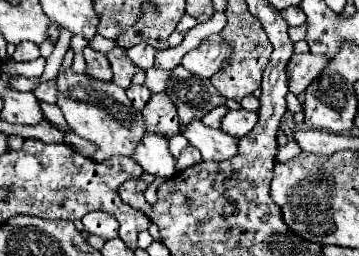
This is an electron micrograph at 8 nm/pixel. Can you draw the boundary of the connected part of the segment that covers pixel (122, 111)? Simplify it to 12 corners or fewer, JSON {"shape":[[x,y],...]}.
{"shape":[[60,69],[70,129],[98,145],[94,161],[132,155],[144,119],[116,83]]}

